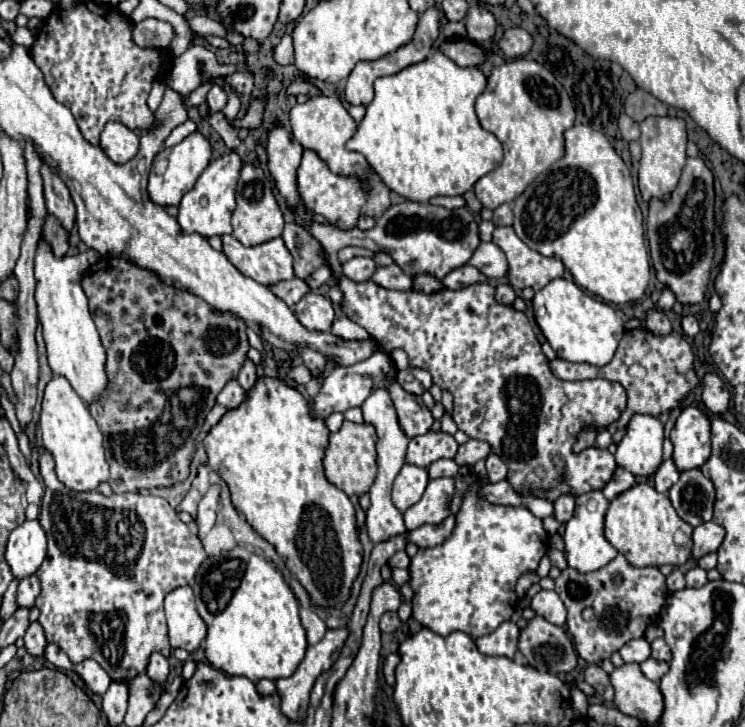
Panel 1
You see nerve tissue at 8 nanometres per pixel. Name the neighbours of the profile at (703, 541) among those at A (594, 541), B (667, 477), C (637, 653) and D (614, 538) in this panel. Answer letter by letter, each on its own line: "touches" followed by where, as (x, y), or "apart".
A: apart
B: apart
C: apart
D: touches (691, 541)

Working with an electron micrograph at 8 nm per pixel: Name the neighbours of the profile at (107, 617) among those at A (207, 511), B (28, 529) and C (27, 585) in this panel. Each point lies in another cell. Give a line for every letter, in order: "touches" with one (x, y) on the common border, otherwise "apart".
A: touches (197, 531)
B: touches (46, 542)
C: touches (39, 588)

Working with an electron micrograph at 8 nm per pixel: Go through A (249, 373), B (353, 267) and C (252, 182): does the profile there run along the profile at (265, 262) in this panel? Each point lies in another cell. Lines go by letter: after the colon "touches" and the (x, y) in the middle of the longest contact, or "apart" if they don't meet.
A: apart
B: apart
C: touches (255, 244)

